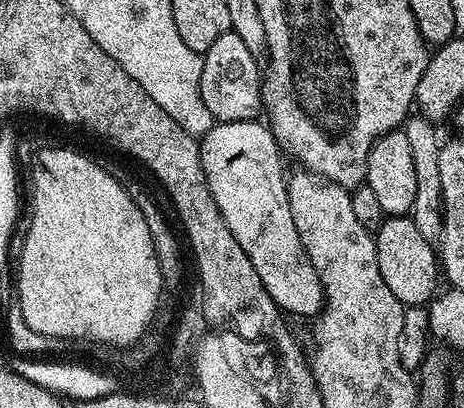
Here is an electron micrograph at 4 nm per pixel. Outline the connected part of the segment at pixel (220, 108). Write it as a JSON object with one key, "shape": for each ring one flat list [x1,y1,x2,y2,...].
{"shape":[[231,29,215,40,211,49,203,52,203,73,199,89,207,113,217,123,247,123,256,120,263,111,263,71,257,68,258,56,243,45,243,40]]}

